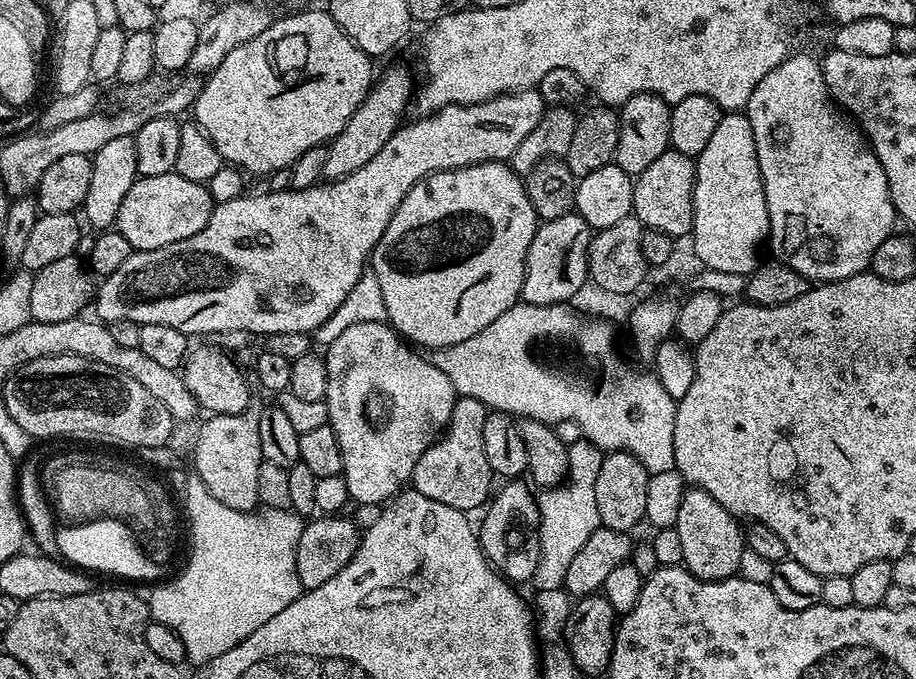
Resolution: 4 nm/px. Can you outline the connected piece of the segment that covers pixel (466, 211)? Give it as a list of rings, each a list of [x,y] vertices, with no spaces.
[[[487,160],[484,164],[471,164],[451,172],[432,173],[426,183],[416,184],[410,190],[410,194],[406,194],[406,198],[402,198],[398,210],[394,210],[382,238],[376,244],[370,257],[370,271],[376,275],[382,286],[382,302],[387,323],[391,324],[405,341],[424,350],[454,346],[458,342],[466,342],[466,338],[474,338],[474,334],[478,334],[478,330],[486,330],[486,326],[490,326],[490,322],[494,322],[494,318],[506,314],[506,310],[510,310],[510,306],[514,306],[521,299],[520,291],[524,285],[524,263],[537,227],[538,217],[534,206],[530,206],[530,198],[524,189],[524,181],[512,171],[507,163]]]

